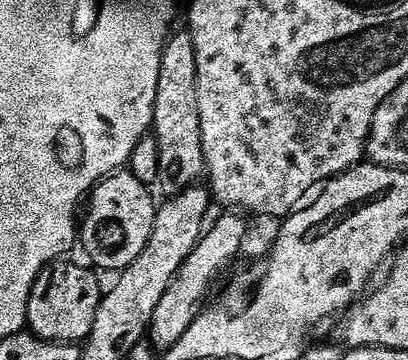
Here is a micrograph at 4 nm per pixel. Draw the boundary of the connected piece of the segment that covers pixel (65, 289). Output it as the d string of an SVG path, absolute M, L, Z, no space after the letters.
M62 257L47 264L35 277L27 297L25 321L28 330L52 343L80 344L89 336L95 309L99 309L103 294L103 286L97 280L98 272L84 262L72 263L71 260Z

